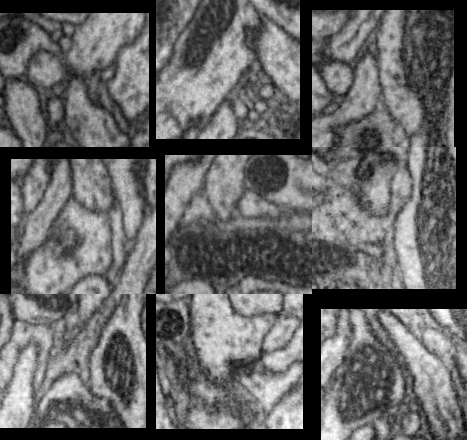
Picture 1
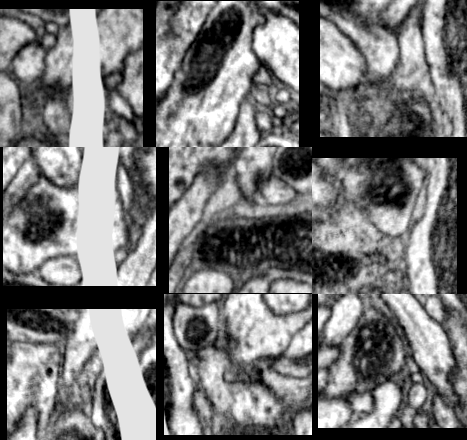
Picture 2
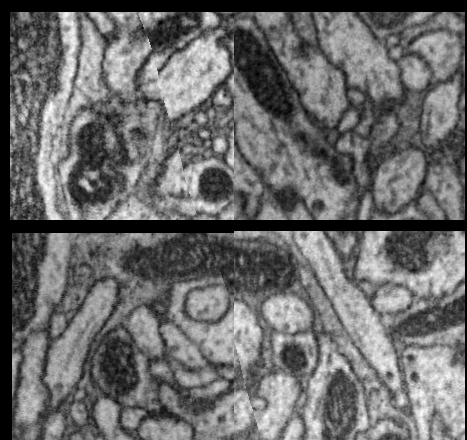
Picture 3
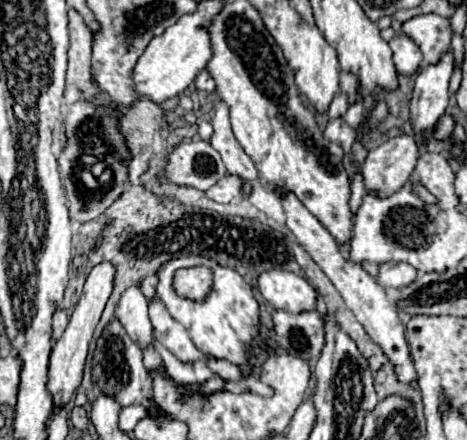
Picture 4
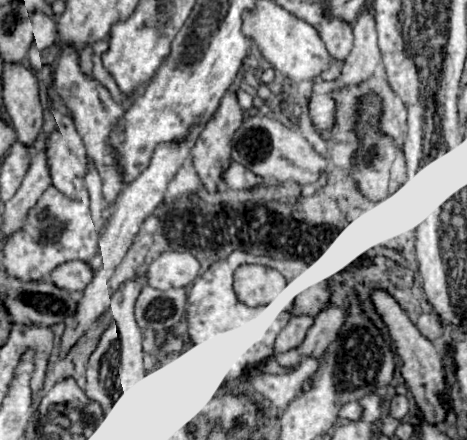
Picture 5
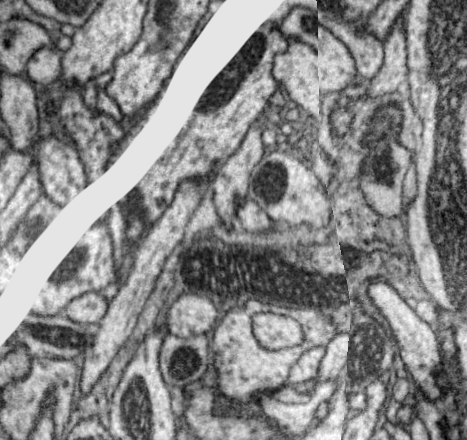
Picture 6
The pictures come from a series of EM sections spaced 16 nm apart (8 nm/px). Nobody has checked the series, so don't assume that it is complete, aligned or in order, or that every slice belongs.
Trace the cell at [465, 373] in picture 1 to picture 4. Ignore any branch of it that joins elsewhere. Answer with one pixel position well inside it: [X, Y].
[3, 382]

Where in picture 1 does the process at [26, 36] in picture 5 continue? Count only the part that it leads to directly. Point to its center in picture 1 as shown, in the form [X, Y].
[12, 43]

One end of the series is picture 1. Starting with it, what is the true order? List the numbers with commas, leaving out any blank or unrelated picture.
1, 5, 6, 2, 3, 4

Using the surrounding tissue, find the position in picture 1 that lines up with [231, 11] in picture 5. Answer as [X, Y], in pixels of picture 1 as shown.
[233, 21]

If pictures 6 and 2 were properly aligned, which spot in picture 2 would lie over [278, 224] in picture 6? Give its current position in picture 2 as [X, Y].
[306, 195]

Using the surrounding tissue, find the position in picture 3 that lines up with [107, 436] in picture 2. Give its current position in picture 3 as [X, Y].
[351, 439]

